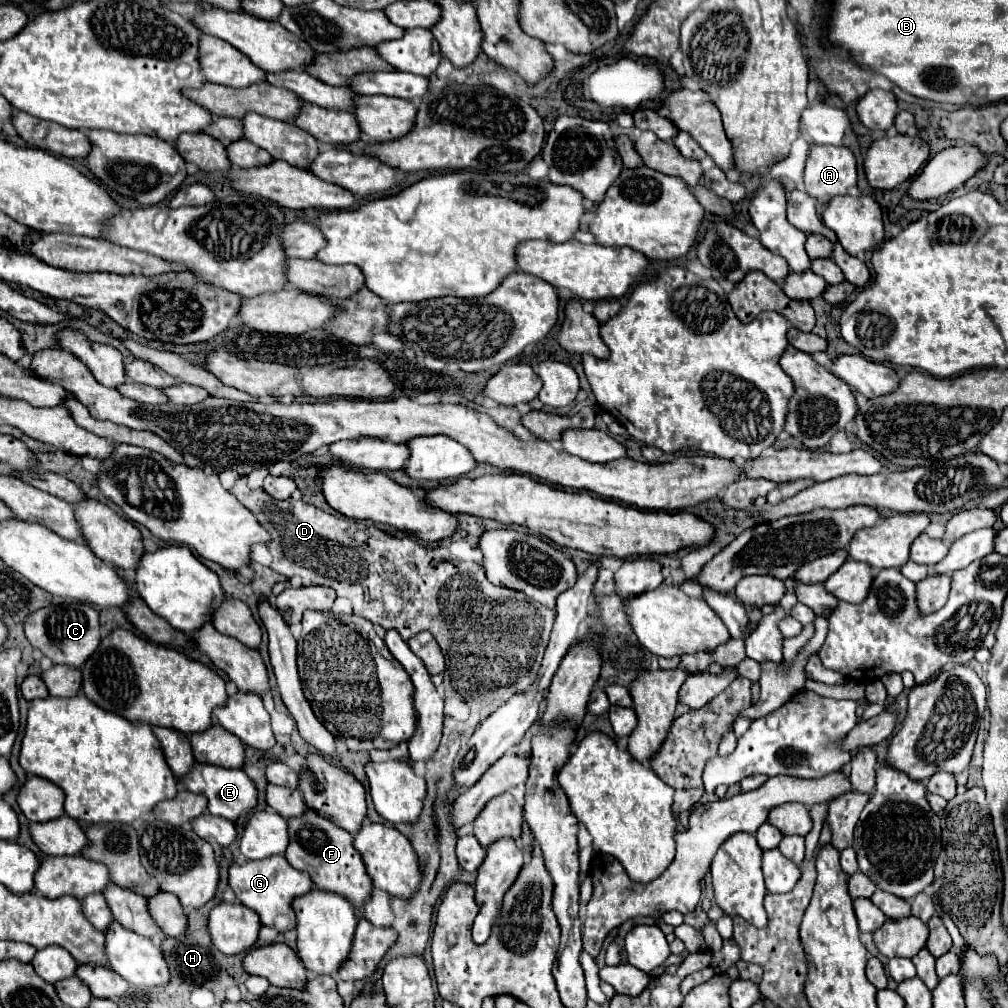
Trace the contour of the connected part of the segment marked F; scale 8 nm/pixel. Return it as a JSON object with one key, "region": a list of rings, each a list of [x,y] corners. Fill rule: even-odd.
{"region":[[[307,810],[301,818],[287,820],[287,824],[291,842],[287,846],[285,858],[289,860],[289,864],[301,872],[307,872],[317,890],[335,892],[349,900],[355,912],[361,912],[373,896],[373,884],[369,880],[359,852],[353,848],[353,836],[313,810]]]}

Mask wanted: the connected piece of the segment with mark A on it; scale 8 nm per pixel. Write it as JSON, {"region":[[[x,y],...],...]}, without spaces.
{"region":[[[813,146],[805,164],[805,192],[821,202],[833,196],[845,196],[849,186],[857,184],[857,160],[845,146]]]}

